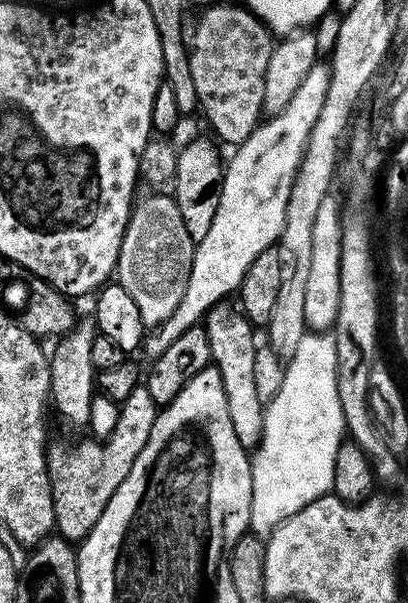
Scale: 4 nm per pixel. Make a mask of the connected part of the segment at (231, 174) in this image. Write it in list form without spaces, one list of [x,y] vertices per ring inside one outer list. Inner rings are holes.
[[[316,61],[313,69],[309,69],[305,81],[301,81],[301,89],[297,89],[293,101],[289,101],[289,105],[285,105],[285,109],[279,114],[260,122],[255,132],[232,150],[235,152],[232,153],[231,159],[229,155],[225,163],[221,201],[217,201],[217,213],[213,217],[213,225],[209,225],[209,233],[205,233],[205,237],[198,239],[195,244],[195,256],[185,297],[181,297],[181,305],[177,305],[174,313],[146,336],[145,351],[148,351],[151,357],[165,353],[169,345],[177,341],[186,330],[196,326],[216,303],[226,300],[228,298],[226,295],[234,296],[245,277],[245,269],[253,265],[253,257],[278,244],[285,225],[289,193],[292,185],[295,184],[299,162],[303,160],[303,150],[307,147],[307,138],[317,121],[317,113],[321,113],[321,105],[325,105],[325,93],[329,89],[330,80],[330,66],[326,62]]]

